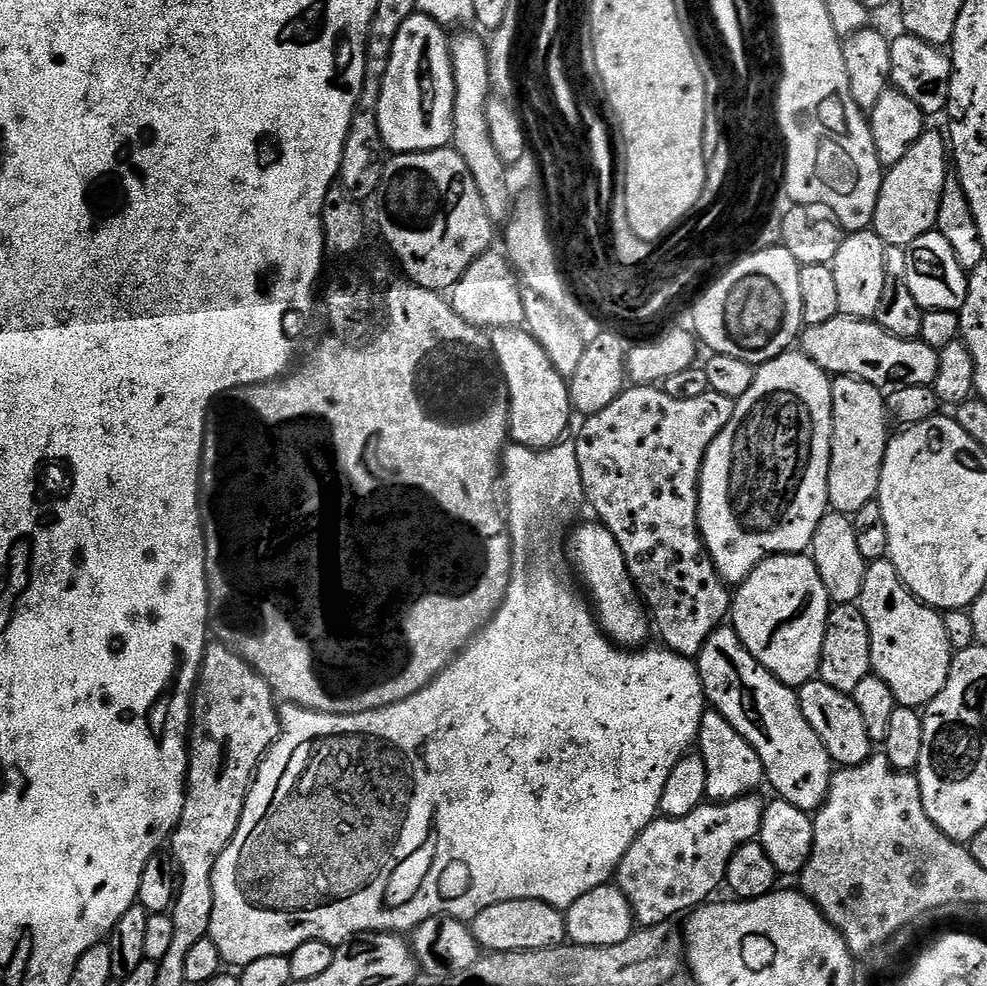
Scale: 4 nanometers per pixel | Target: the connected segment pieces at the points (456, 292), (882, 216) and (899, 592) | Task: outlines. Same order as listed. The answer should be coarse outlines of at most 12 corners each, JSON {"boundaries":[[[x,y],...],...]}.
{"boundaries":[[[489,250],[450,292],[478,328],[523,327],[522,282]],[[926,130],[884,172],[871,227],[905,249],[933,231],[950,178]],[[887,558],[858,607],[873,673],[899,707],[923,709],[954,653],[943,615]]]}

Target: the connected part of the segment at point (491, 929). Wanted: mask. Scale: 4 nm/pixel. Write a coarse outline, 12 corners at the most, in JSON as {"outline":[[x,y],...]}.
{"outline":[[537,900],[486,906],[470,922],[485,953],[559,948],[561,909]]}

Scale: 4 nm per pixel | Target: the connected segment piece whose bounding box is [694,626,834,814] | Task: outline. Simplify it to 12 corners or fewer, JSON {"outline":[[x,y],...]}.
{"outline":[[731,626],[694,663],[767,787],[812,814],[834,765],[799,695]]}

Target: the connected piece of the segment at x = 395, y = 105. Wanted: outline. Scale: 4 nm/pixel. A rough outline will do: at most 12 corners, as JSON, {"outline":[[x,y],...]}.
{"outline":[[413,12],[376,107],[389,153],[452,143],[449,33]]}

